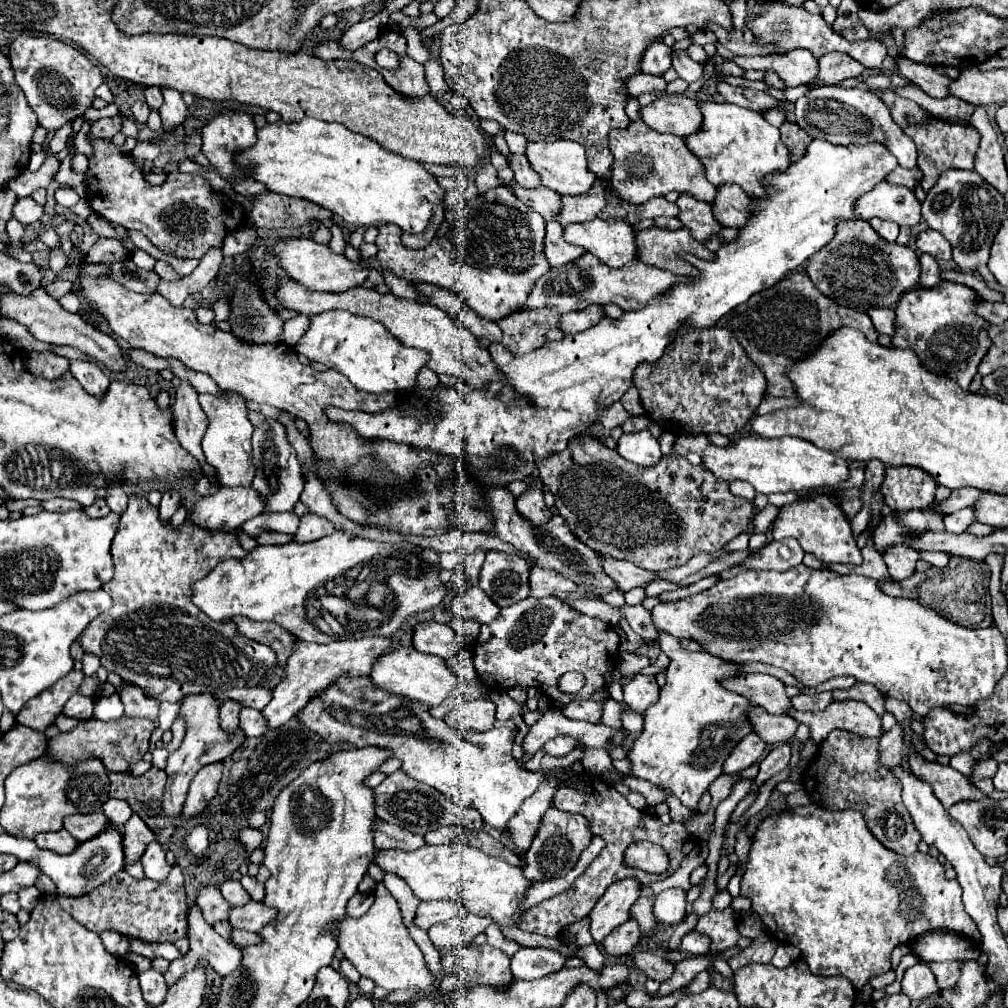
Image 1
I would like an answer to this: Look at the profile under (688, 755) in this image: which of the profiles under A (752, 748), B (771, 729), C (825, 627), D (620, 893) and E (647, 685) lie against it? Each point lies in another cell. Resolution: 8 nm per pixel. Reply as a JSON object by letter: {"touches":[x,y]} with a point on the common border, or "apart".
{"A":{"touches":[732,749]},"B":{"touches":[747,717]},"C":{"touches":[720,657]},"D":"apart","E":{"touches":[653,702]}}

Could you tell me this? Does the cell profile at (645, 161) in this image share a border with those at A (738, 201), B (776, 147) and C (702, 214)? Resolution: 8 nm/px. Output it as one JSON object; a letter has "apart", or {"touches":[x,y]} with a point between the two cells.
{"A":{"touches":[714,196]},"B":{"touches":[699,163]},"C":{"touches":[696,197]}}

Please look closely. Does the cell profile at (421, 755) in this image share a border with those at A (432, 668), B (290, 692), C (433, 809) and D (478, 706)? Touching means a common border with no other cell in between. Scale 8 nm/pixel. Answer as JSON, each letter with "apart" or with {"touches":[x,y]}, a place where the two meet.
{"A":{"touches":[397,693]},"B":{"touches":[326,687]},"C":{"touches":[430,787]},"D":{"touches":[468,729]}}

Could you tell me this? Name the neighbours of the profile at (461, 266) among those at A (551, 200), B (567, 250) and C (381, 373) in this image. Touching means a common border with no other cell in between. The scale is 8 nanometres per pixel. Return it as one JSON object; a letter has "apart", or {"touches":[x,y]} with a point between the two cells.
{"A":{"touches":[530,207]},"B":{"touches":[542,246]},"C":"apart"}

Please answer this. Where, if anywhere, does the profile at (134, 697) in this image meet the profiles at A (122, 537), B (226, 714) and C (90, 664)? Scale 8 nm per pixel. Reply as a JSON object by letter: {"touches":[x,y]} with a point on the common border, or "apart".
{"A":{"touches":[142,691]},"B":"apart","C":"apart"}

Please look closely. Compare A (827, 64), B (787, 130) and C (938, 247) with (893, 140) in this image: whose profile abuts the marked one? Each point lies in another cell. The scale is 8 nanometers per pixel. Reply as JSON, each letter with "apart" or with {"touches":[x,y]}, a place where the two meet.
{"A":{"touches":[824,85]},"B":{"touches":[804,130]},"C":"apart"}

